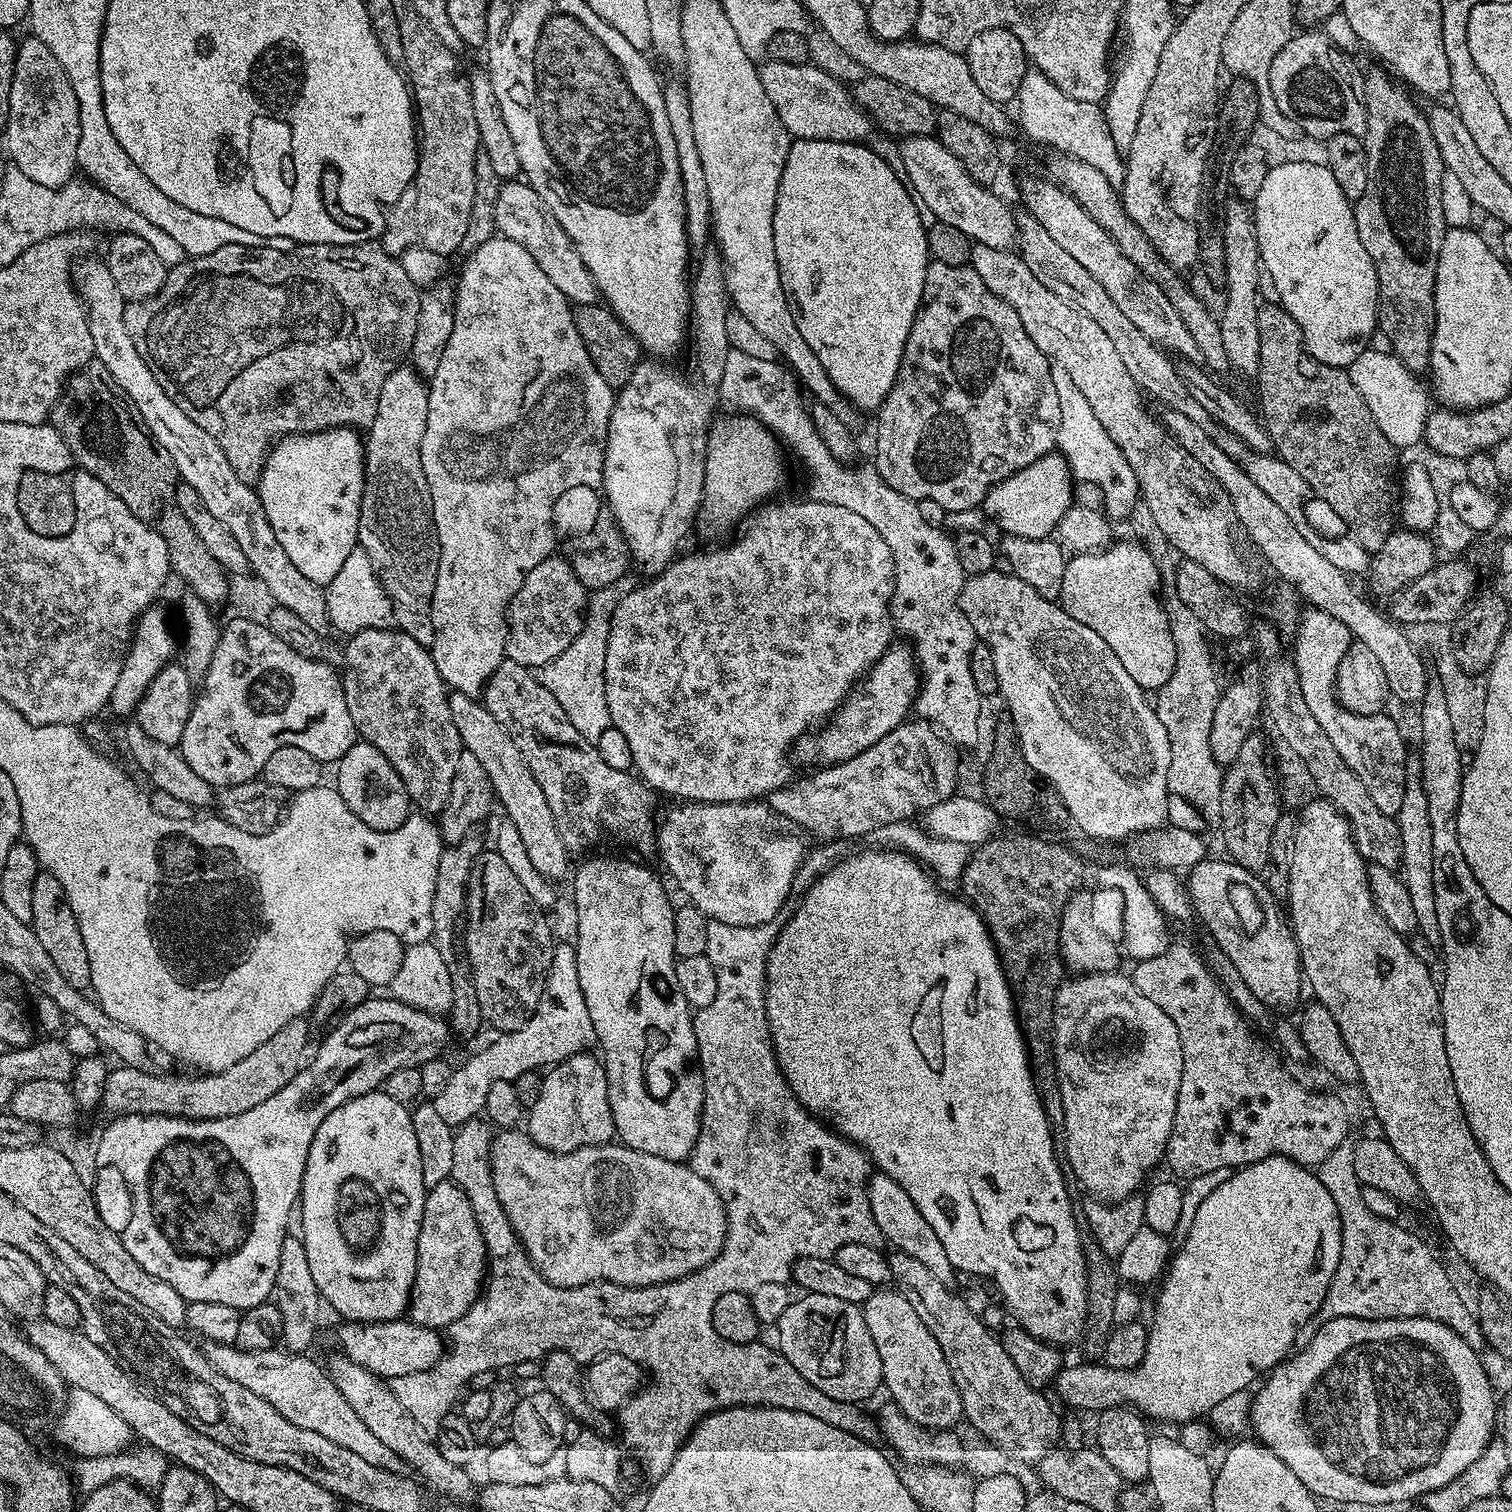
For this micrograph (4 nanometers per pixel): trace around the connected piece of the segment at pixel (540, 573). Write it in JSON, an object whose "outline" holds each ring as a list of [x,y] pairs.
{"outline":[[[553,554],[538,562],[508,601],[508,640],[504,643],[507,659],[523,668],[540,670],[558,658],[582,630],[586,615],[584,596],[586,589],[563,555]]]}

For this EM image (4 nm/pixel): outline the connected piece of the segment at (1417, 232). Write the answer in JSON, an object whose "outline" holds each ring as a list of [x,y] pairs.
{"outline":[[[1380,68],[1367,69],[1364,77],[1366,130],[1362,139],[1368,159],[1368,181],[1366,194],[1362,194],[1362,198],[1354,204],[1356,229],[1358,238],[1362,238],[1362,246],[1366,246],[1366,254],[1370,254],[1374,262],[1378,278],[1380,303],[1376,309],[1376,323],[1379,335],[1388,339],[1387,347],[1411,372],[1423,374],[1429,371],[1436,325],[1434,286],[1438,254],[1442,250],[1442,238],[1446,231],[1442,210],[1442,184],[1446,179],[1446,169],[1427,115],[1422,108],[1420,112],[1419,106],[1412,101],[1413,93],[1395,79],[1388,80],[1389,73]]]}

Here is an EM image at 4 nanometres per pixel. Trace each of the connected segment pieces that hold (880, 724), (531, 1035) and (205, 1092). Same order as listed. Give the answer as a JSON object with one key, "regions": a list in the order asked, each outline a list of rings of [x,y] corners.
{"regions":[[[[890,646],[879,656],[859,681],[858,690],[849,692],[830,722],[812,734],[817,736],[805,734],[796,739],[790,748],[790,756],[795,763],[797,760],[800,764],[816,764],[812,766],[841,764],[843,760],[854,758],[854,754],[862,754],[862,750],[874,746],[878,738],[905,723],[906,717],[913,711],[922,676],[913,649],[896,647]]],[[[553,955],[548,967],[548,977],[544,979],[542,998],[538,1002],[535,1012],[532,1013],[529,1021],[524,1027],[516,1032],[505,1032],[495,1037],[493,1044],[485,1046],[481,1052],[476,1052],[464,1065],[453,1071],[452,1077],[446,1086],[439,1091],[437,1096],[431,1097],[430,1103],[438,1115],[447,1124],[459,1126],[467,1120],[479,1117],[484,1110],[486,1094],[490,1086],[499,1080],[510,1080],[515,1082],[522,1074],[547,1069],[553,1064],[561,1064],[566,1058],[585,1051],[595,1041],[594,1026],[590,1022],[590,1010],[586,1010],[586,998],[582,994],[582,986],[578,986],[578,962],[575,955],[560,956]]],[[[304,1018],[286,1022],[286,1026],[282,1026],[274,1038],[266,1038],[266,1042],[262,1042],[254,1054],[246,1054],[242,1062],[234,1062],[234,1066],[224,1072],[192,1074],[196,1076],[159,1076],[153,1070],[143,1068],[113,1067],[104,1087],[103,1111],[112,1112],[108,1114],[113,1117],[138,1114],[213,1120],[254,1110],[254,1106],[278,1094],[278,1090],[282,1090],[282,1086],[286,1086],[286,1082],[290,1082],[290,1078],[300,1072],[302,1061],[309,1051],[308,1028],[309,1021]]]]}

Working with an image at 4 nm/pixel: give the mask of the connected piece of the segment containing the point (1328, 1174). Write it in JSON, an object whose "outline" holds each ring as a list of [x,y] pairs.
{"outline":[[[1347,1143],[1338,1146],[1318,1165],[1318,1175],[1322,1186],[1330,1190],[1330,1198],[1334,1198],[1334,1206],[1338,1206],[1340,1225],[1342,1226],[1342,1254],[1338,1262],[1338,1270],[1334,1270],[1334,1278],[1330,1282],[1330,1290],[1316,1311],[1314,1319],[1302,1326],[1296,1335],[1295,1347],[1304,1348],[1312,1341],[1318,1325],[1330,1322],[1334,1318],[1366,1318],[1367,1320],[1401,1320],[1402,1318],[1430,1318],[1434,1322],[1442,1322],[1450,1326],[1456,1334],[1474,1349],[1485,1347],[1484,1335],[1480,1329],[1480,1321],[1471,1307],[1464,1305],[1460,1292],[1454,1281],[1448,1277],[1446,1269],[1440,1265],[1440,1260],[1432,1256],[1432,1252],[1412,1232],[1407,1232],[1395,1219],[1379,1216],[1374,1213],[1363,1198],[1363,1187],[1356,1176],[1356,1157],[1353,1149]]]}

